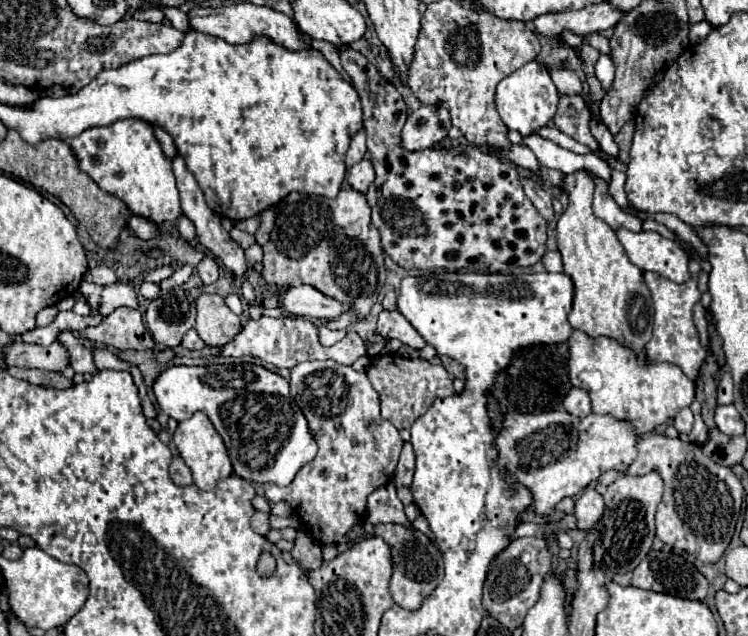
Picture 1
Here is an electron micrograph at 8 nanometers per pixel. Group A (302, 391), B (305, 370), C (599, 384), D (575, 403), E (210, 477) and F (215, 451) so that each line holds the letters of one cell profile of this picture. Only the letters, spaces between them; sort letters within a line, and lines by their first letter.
A B
C
D
E F

